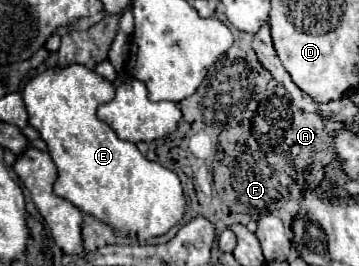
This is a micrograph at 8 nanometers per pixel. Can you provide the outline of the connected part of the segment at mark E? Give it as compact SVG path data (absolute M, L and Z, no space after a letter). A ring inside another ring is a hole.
M66 64L48 68L36 74L22 90L22 100L28 110L28 122L32 128L38 130L40 138L48 146L48 154L52 156L58 178L54 182L54 192L66 200L70 200L78 210L88 212L108 224L118 234L134 234L140 240L166 234L172 226L182 220L184 214L184 198L182 198L182 184L174 172L160 166L158 162L150 162L144 158L136 144L126 142L116 136L116 132L96 116L96 108L104 102L114 98L114 84L104 80L92 68L82 64Z

